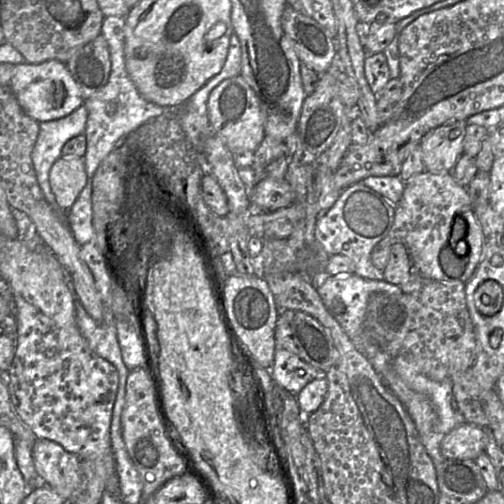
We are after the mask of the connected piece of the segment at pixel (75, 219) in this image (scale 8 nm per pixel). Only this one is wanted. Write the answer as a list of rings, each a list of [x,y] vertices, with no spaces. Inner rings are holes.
[[[87,181],[74,205],[67,211],[67,224],[80,246],[88,243],[94,235],[92,192],[93,182]]]

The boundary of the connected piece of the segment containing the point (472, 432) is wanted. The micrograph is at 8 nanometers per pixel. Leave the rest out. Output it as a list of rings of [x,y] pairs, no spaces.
[[[464,421],[445,435],[440,451],[445,458],[475,460],[485,452],[487,440],[484,428]]]

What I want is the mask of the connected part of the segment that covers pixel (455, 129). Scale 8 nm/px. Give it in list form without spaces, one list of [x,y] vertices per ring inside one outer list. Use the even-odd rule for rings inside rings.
[[[466,121],[441,125],[420,141],[425,170],[429,172],[451,172],[463,154],[463,140],[467,128]]]

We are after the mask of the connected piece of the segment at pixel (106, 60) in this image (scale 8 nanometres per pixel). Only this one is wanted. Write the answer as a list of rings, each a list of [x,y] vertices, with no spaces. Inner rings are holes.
[[[100,34],[74,50],[65,64],[84,99],[101,90],[111,73],[110,50],[104,36]]]

